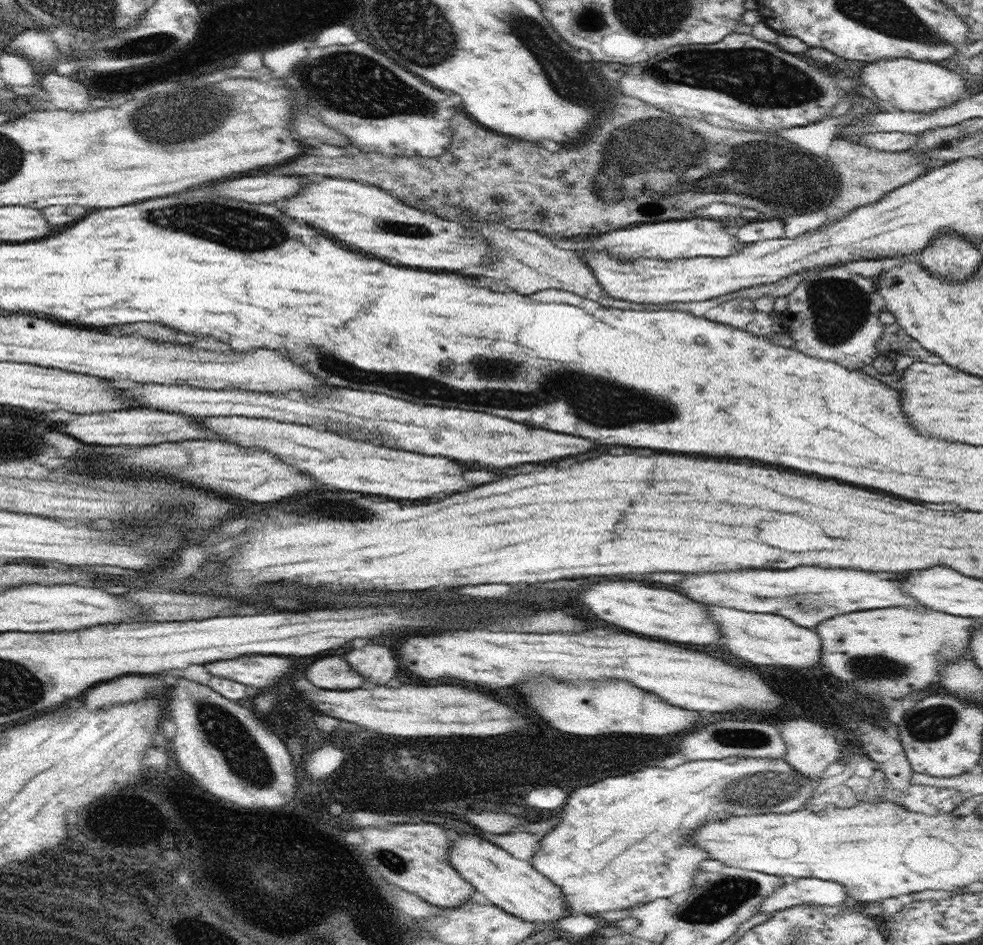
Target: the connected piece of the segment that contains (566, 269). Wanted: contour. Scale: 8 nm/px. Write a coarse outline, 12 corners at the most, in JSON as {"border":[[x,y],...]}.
{"border":[[476,226],[494,248],[486,276],[518,294],[556,288],[612,308],[573,250],[530,229]]}

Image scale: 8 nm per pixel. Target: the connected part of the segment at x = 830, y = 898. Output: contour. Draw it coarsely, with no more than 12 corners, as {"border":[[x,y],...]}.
{"border":[[820,877],[783,879],[758,913],[806,903],[833,907],[846,888]]}

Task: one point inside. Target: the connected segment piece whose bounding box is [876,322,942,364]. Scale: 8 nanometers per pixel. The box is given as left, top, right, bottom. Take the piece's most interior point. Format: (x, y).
(894, 343)

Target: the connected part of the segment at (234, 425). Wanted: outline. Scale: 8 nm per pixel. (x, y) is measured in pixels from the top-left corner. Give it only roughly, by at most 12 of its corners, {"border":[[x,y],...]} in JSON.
{"border":[[206,418],[318,482],[420,500],[476,488],[442,456],[310,425]]}

